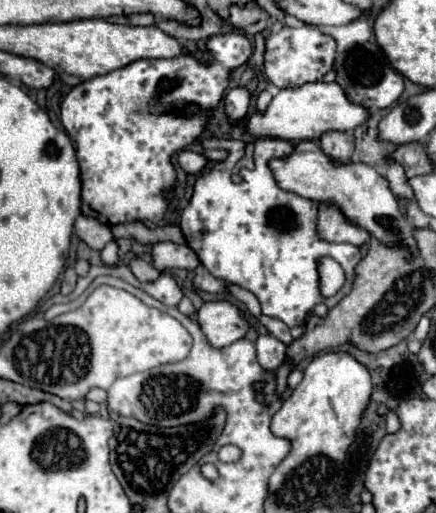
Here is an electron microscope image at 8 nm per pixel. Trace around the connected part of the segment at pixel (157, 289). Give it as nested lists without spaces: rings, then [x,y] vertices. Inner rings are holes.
[[[128,269],[128,283],[140,287],[140,289],[146,291],[148,295],[152,295],[154,299],[160,299],[162,303],[166,303],[166,305],[170,305],[170,307],[176,307],[176,305],[180,303],[180,299],[182,299],[180,287],[176,285],[176,281],[174,281],[168,273],[162,273],[160,279],[154,281],[154,283],[140,283],[140,281],[132,275],[132,271]]]

